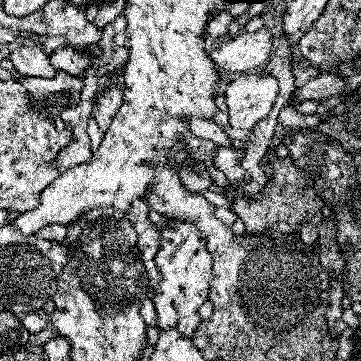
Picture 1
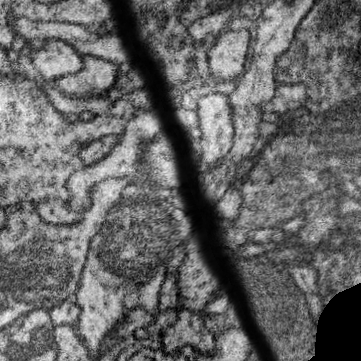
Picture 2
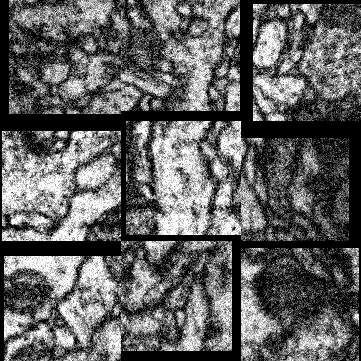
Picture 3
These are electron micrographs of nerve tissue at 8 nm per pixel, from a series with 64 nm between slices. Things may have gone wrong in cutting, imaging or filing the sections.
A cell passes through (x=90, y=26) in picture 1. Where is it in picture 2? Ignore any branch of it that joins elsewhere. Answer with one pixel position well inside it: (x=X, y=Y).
(x=91, y=6)

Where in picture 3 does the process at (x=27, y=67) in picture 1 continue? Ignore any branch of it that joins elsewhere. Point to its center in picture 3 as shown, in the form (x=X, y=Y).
(x=55, y=73)

